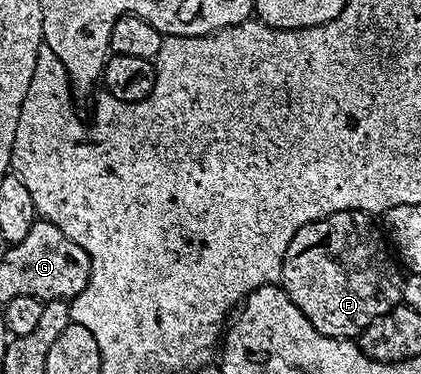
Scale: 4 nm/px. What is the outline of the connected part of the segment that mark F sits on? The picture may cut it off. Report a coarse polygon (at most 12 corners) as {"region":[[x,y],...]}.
{"region":[[368,213],[299,227],[279,284],[325,337],[402,304]]}

